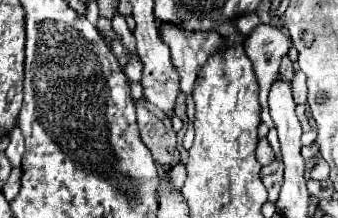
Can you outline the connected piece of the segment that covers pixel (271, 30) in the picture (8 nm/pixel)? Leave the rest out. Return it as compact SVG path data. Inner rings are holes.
M259 25L253 29L253 33L243 41L243 49L247 53L247 57L253 63L253 71L259 83L259 103L261 103L261 121L273 129L273 121L269 115L269 105L267 105L267 97L269 97L269 89L273 85L273 81L277 79L277 71L279 71L279 63L283 59L283 55L287 55L289 51L289 37L283 35L277 27L271 25Z

